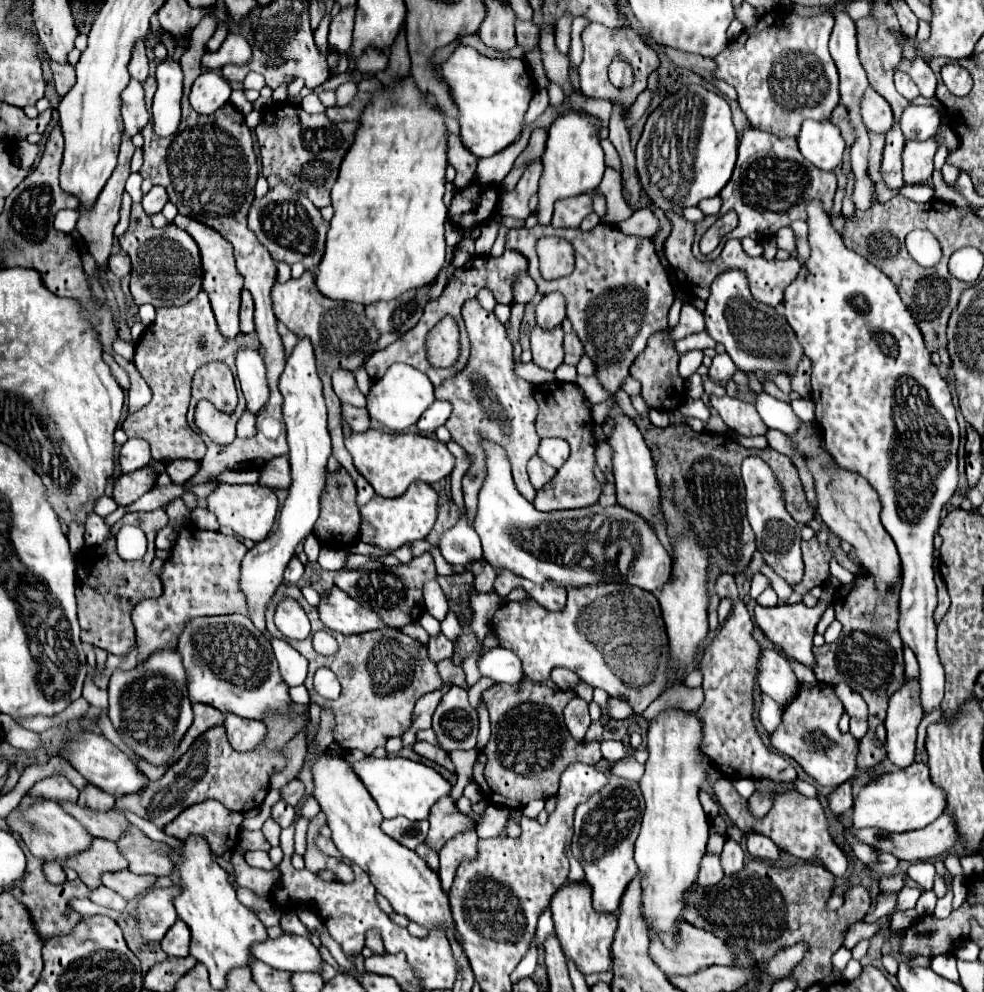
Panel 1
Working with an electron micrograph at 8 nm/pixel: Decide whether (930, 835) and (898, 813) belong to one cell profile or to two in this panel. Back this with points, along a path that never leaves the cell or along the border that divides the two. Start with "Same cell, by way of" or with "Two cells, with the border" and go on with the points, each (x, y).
Two cells, with the border (852, 827), (856, 829), (875, 827), (894, 833), (910, 832), (925, 828), (925, 826), (937, 820), (946, 811)

